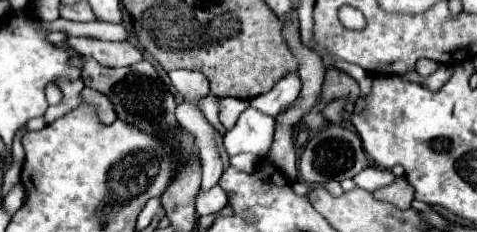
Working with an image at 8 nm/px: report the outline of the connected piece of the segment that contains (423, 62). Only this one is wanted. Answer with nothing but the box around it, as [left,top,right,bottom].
[416,59,440,77]

